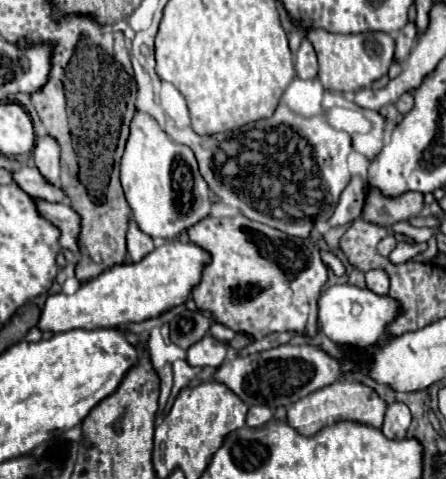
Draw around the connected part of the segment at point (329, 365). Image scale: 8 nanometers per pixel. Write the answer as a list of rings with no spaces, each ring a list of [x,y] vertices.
[[[278,345],[262,353],[238,355],[234,361],[220,365],[212,375],[214,381],[224,383],[248,407],[268,405],[270,409],[276,409],[280,405],[288,407],[342,377],[344,373],[340,369],[340,361],[316,345]]]

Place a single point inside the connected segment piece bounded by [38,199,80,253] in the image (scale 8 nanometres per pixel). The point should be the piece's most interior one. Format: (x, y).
(62, 215)

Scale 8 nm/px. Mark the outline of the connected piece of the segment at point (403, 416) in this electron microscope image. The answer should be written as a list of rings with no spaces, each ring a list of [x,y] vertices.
[[[392,403],[386,409],[386,419],[382,425],[382,433],[388,439],[404,439],[410,425],[410,409],[404,403]]]

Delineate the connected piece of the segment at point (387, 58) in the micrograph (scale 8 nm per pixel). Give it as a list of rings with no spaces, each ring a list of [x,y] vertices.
[[[324,29],[308,31],[308,39],[318,55],[318,79],[324,89],[332,91],[358,91],[370,87],[376,79],[388,73],[394,57],[394,39],[388,33],[358,33],[358,35],[334,35]]]

